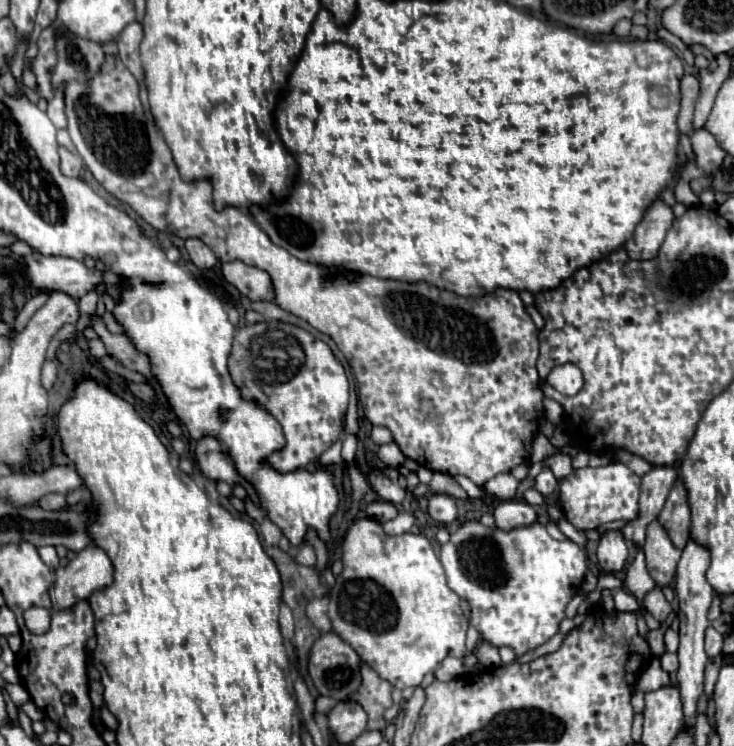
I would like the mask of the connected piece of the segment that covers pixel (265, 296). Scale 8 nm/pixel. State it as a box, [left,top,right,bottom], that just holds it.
[222,260,274,302]

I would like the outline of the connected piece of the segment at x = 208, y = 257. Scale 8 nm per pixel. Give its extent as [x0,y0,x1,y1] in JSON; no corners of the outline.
[184,238,216,270]

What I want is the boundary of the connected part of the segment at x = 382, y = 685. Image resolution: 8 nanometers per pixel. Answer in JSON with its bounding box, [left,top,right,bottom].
[350,664,392,730]

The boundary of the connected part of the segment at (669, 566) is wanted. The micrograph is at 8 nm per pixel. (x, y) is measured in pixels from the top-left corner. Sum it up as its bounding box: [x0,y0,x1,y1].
[644,520,680,588]

